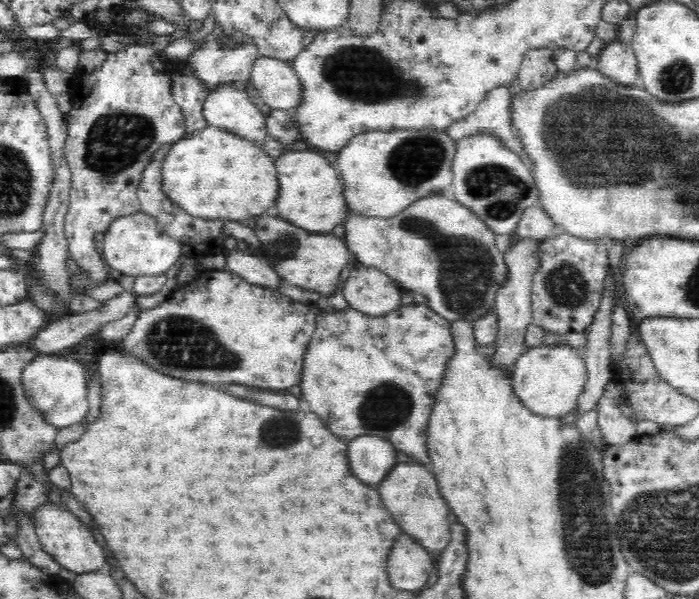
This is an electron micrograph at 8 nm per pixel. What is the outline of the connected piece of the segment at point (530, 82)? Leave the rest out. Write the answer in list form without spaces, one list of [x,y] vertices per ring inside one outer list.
[[[534,47],[524,53],[519,64],[517,80],[520,81],[522,90],[536,90],[537,87],[544,86],[557,70],[552,49]]]

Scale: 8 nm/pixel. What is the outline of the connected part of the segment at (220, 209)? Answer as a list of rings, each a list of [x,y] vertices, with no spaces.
[[[207,125],[202,130],[191,132],[172,146],[168,158],[162,166],[162,188],[174,202],[178,202],[188,214],[204,219],[240,221],[246,223],[252,216],[264,214],[268,208],[276,206],[278,200],[278,174],[274,158],[262,148],[262,143],[249,142],[237,134]]]

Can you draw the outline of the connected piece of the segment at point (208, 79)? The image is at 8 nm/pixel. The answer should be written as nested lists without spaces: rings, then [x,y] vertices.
[[[218,40],[202,42],[202,46],[198,50],[192,50],[192,54],[187,59],[188,65],[196,72],[194,76],[198,76],[205,86],[208,86],[209,92],[218,84],[226,84],[246,80],[251,80],[252,68],[254,62],[259,57],[257,46],[246,40],[243,43],[224,48]]]

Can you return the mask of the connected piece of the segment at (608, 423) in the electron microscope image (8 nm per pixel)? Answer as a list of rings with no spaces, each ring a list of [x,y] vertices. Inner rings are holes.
[[[610,382],[605,387],[605,394],[600,398],[597,404],[597,422],[600,432],[603,434],[602,440],[607,445],[621,445],[630,442],[636,438],[635,433],[632,432],[631,423],[628,417],[622,413],[620,406],[624,404],[623,392],[621,392],[620,386]]]

